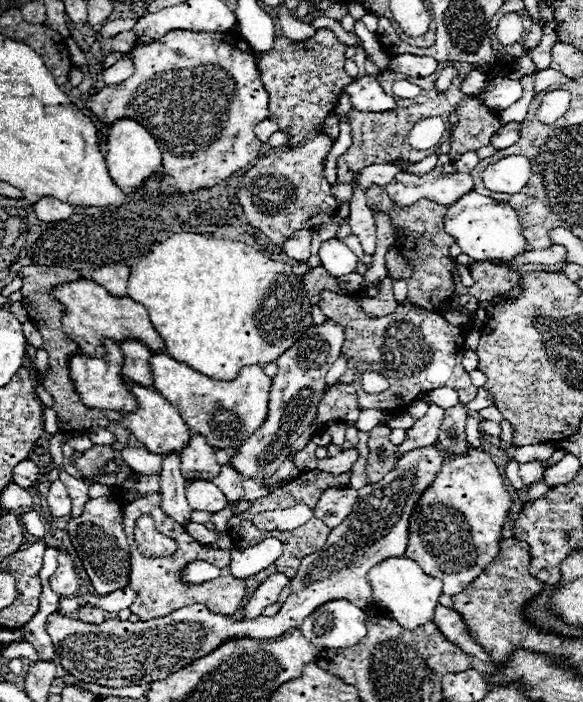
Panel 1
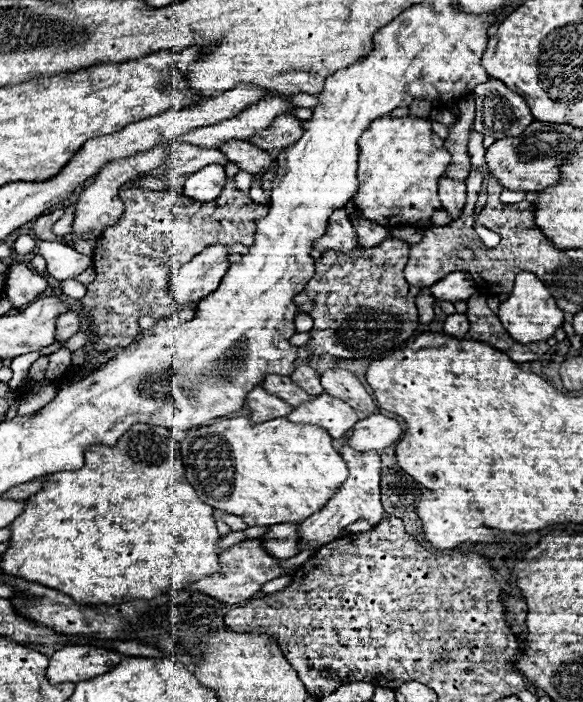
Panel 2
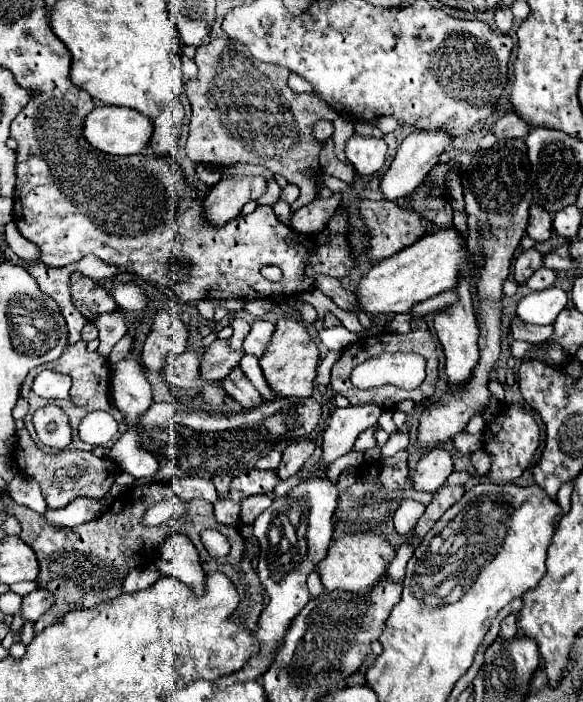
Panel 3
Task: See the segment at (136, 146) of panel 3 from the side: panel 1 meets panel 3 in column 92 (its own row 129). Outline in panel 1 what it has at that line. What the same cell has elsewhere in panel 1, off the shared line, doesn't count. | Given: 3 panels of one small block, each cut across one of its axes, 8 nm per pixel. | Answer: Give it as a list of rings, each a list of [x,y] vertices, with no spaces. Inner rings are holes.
[[[120,118],[110,128],[108,142],[106,142],[106,162],[108,162],[110,176],[124,192],[132,192],[134,188],[138,188],[142,180],[146,180],[146,176],[152,176],[154,172],[162,172],[162,152],[156,140],[142,124],[138,124],[132,118]]]

